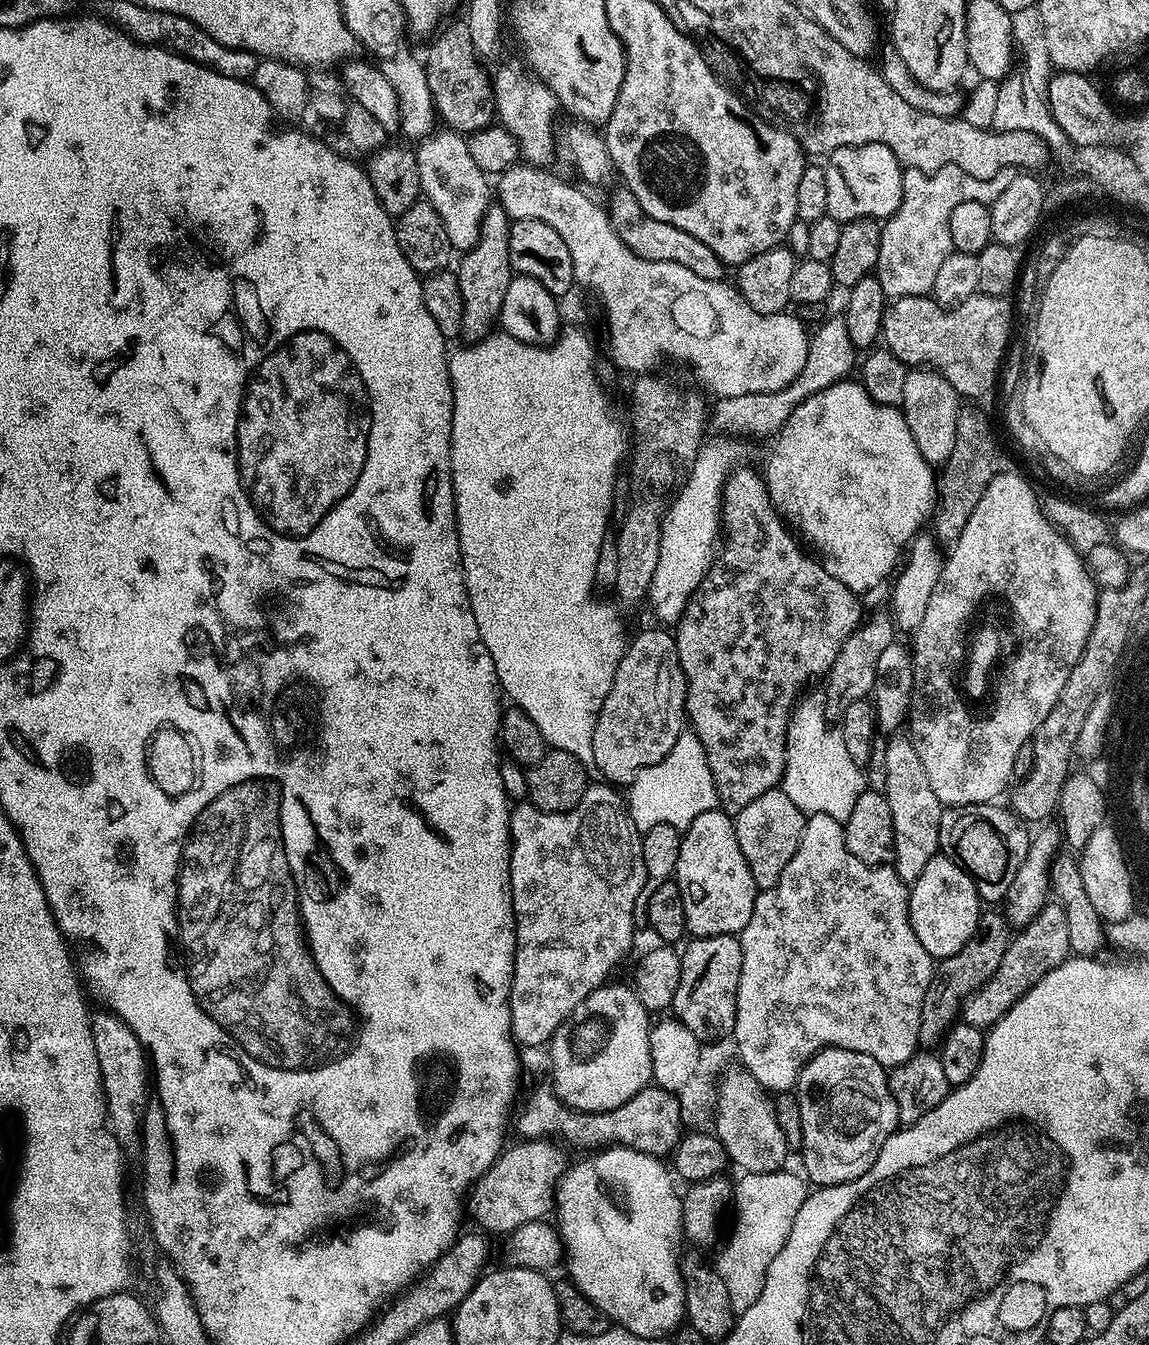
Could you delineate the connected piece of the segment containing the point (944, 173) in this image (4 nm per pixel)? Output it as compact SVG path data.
M957 164L946 166L934 173L904 168L904 189L902 190L902 202L894 215L883 221L880 229L880 245L878 246L878 262L874 269L876 281L882 286L885 297L897 296L927 296L932 291L935 278L942 262L954 252L950 236L950 214L954 206L967 200L980 200L986 205L1005 191L1009 173L999 172L989 180L976 180L970 174L966 174Z

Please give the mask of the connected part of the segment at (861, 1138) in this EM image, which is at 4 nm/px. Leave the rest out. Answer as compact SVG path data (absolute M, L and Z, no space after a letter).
M824 1048L804 1063L794 1091L802 1114L802 1172L813 1185L845 1184L866 1174L886 1138L901 1127L888 1075L870 1054L841 1048Z

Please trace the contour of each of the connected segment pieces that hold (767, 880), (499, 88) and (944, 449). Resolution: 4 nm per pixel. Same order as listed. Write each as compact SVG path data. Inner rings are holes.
M777 786L766 790L766 794L758 794L754 802L735 813L734 823L738 850L742 850L742 858L746 858L746 866L750 866L750 874L754 878L757 889L775 888L778 878L782 878L782 870L786 870L786 862L794 858L798 850L798 842L802 842L802 830L806 814L790 802L783 787Z
M504 64L494 72L494 91L496 94L496 115L499 123L507 128L520 147L521 157L533 166L548 166L552 155L558 152L558 128L552 123L556 120L558 105L556 96L538 77L532 75L527 67Z
M916 366L909 371L902 398L902 411L922 458L933 466L944 465L954 450L956 427L962 411L962 397L954 390L954 386L950 386L950 382L941 372L927 366Z

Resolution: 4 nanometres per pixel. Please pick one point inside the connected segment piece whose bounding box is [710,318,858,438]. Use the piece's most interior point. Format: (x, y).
(830, 358)

